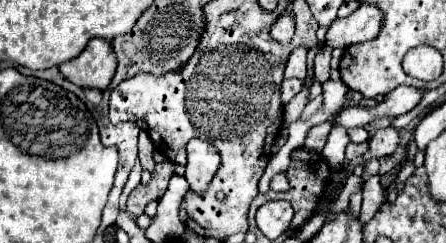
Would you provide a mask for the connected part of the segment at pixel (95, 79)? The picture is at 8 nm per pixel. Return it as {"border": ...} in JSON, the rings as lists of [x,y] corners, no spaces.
{"border":[[[93,38],[77,58],[61,64],[61,74],[75,86],[107,90],[115,68],[117,58],[111,44],[103,38]]]}

